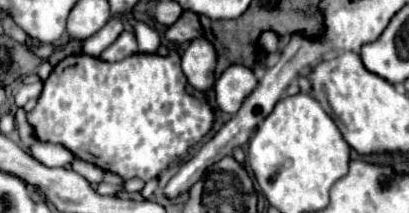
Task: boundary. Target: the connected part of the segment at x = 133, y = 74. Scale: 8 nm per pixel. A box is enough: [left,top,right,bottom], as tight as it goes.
[27,50,215,182]

